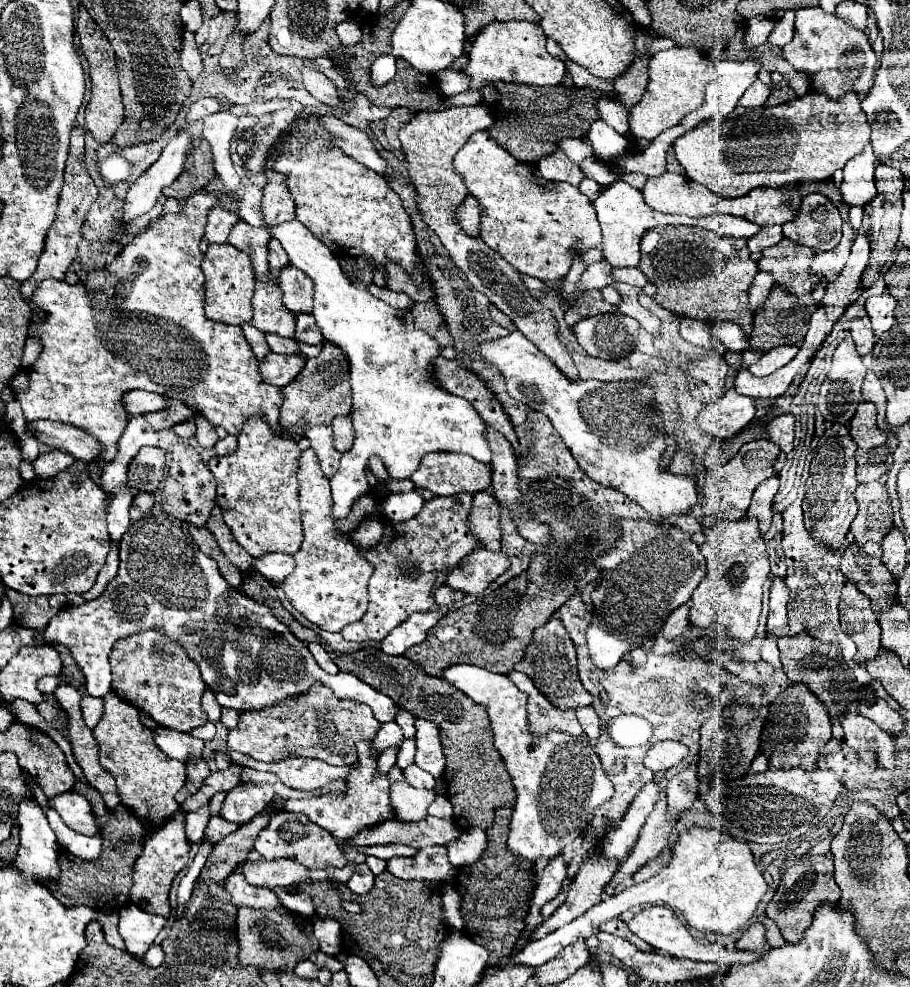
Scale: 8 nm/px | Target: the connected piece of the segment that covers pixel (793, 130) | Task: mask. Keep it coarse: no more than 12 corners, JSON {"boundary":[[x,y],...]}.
{"boundary":[[857,94],[713,118],[673,148],[721,198],[829,180],[869,144]]}

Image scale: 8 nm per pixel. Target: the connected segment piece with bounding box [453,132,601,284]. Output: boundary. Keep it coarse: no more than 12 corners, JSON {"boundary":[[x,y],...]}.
{"boundary":[[489,132],[453,166],[481,240],[555,284],[601,246],[593,202]]}

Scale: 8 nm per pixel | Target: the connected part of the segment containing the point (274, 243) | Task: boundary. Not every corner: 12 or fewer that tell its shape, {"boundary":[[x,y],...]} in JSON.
{"boundary":[[277,238],[269,242],[269,266],[279,272],[287,264],[287,252]]}

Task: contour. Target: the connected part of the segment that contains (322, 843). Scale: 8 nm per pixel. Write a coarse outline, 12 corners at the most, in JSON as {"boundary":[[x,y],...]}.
{"boundary":[[277,812],[255,838],[269,860],[343,868],[341,846],[307,816]]}

